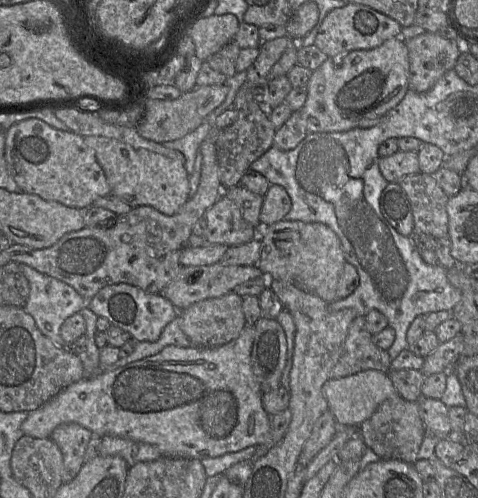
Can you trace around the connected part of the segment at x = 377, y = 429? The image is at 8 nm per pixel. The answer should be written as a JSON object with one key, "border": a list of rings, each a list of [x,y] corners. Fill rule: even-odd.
{"border":[[[395,396],[382,402],[373,415],[358,426],[358,435],[366,449],[379,459],[396,459],[414,464],[425,436],[425,426],[418,402]]]}

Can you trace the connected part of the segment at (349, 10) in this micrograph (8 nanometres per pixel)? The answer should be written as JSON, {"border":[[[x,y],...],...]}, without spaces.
{"border":[[[347,3],[330,11],[319,24],[314,45],[328,57],[339,56],[354,50],[376,48],[385,41],[401,37],[402,26],[389,16],[361,4]]]}

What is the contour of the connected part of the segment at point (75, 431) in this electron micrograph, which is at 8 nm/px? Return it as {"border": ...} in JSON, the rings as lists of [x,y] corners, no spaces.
{"border":[[[66,423],[56,427],[51,439],[58,444],[63,455],[63,482],[73,480],[85,463],[85,452],[93,432],[77,424]]]}

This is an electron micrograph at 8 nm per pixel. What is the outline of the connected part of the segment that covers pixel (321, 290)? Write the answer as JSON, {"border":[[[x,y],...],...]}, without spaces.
{"border":[[[281,220],[261,227],[257,238],[262,244],[257,266],[264,276],[293,284],[327,303],[336,301],[338,280],[346,261],[339,238],[327,225]]]}

